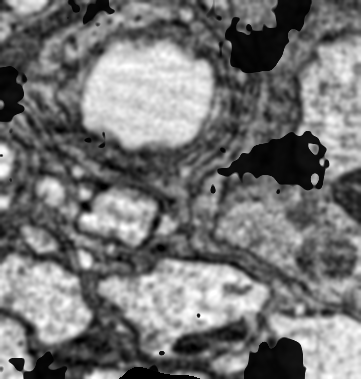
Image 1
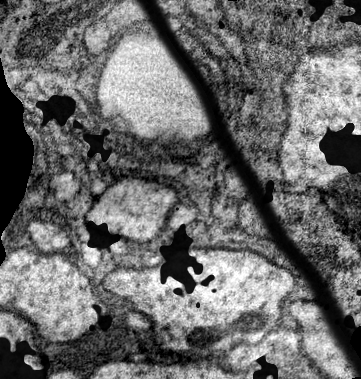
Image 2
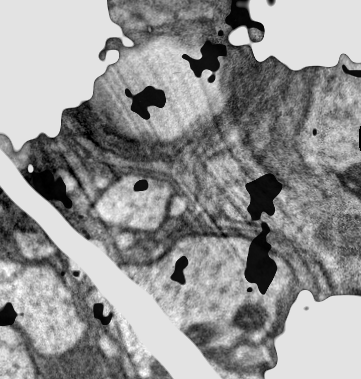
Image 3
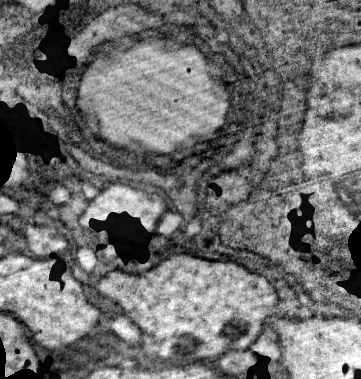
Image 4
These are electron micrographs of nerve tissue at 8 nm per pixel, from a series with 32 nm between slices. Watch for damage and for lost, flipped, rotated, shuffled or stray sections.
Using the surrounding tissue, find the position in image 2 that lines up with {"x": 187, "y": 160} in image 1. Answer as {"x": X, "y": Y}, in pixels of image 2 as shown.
{"x": 209, "y": 148}

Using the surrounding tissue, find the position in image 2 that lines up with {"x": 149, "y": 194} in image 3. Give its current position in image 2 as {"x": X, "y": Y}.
{"x": 147, "y": 201}

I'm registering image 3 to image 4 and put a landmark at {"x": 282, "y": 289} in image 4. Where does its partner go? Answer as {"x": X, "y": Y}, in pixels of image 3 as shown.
{"x": 300, "y": 270}

